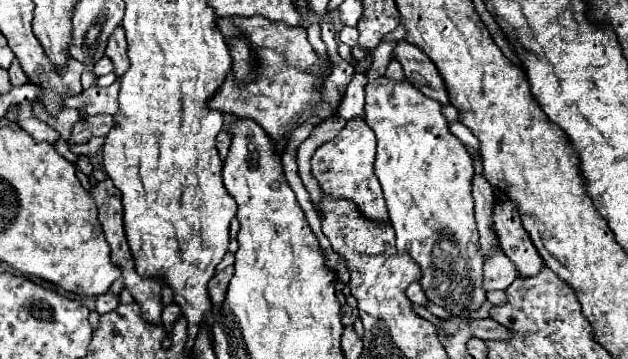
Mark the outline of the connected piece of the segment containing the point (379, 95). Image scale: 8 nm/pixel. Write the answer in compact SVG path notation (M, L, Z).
M377 77L375 81L371 81L367 87L365 87L365 121L367 125L375 131L377 135L377 157L375 157L375 175L383 187L383 195L385 195L385 203L387 203L387 209L389 209L389 219L391 219L391 225L397 233L397 251L399 253L407 253L411 255L419 267L421 267L421 287L423 291L427 293L427 297L435 303L435 305L441 305L453 313L463 313L463 311L475 311L483 305L485 301L485 293L483 293L483 287L481 287L481 281L483 281L483 259L479 257L479 233L475 229L475 217L473 217L473 197L471 197L471 179L475 175L475 169L473 169L473 159L467 151L467 147L449 131L449 121L445 119L443 111L441 111L441 103L435 101L435 99L429 99L425 97L417 87L413 87L407 79L403 81L393 81L389 77Z

